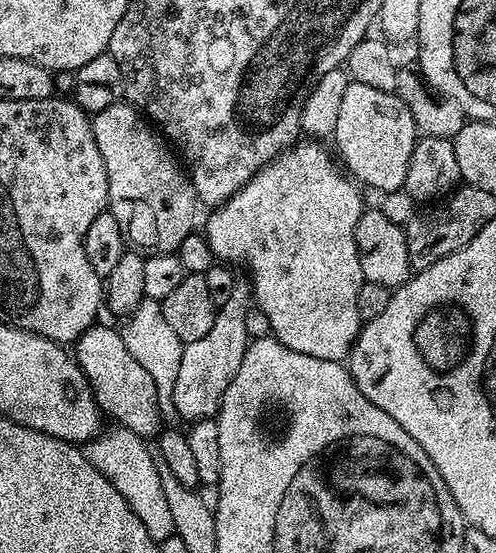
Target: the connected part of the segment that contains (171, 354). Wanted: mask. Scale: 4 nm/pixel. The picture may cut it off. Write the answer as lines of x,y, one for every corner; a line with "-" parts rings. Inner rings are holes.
144,299
123,324
125,326
121,327
120,333
123,341
126,342
126,348
130,354
134,355
134,358
138,359
138,362
150,374
150,378
154,380
161,423
166,426
177,425
181,419
173,404
173,396
184,345
162,317
161,301

